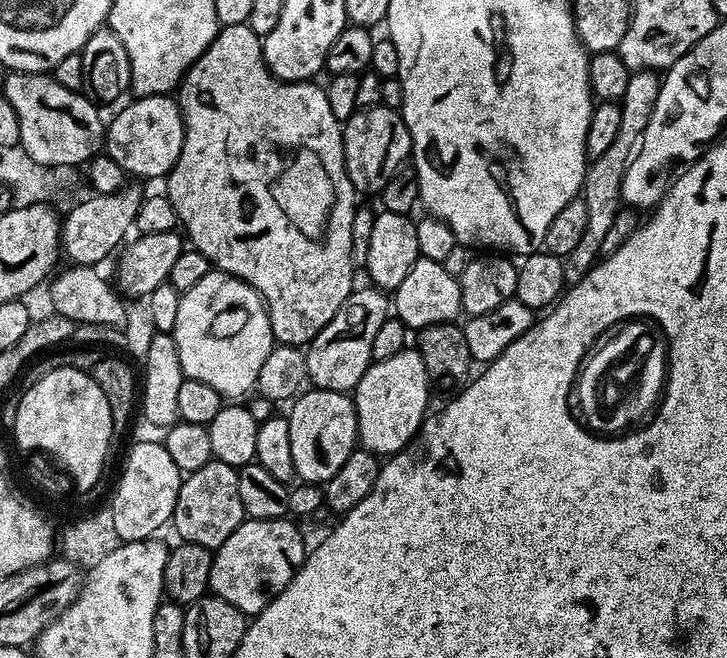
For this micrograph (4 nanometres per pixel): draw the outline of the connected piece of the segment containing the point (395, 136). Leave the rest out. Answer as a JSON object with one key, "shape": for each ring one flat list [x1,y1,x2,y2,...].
{"shape":[[383,106,361,108,353,112,349,120,343,121,342,131,344,133,344,165,348,171,350,182,357,193,372,192,372,194,379,194,386,186,386,182,390,182,392,175,401,171,405,167,406,161,411,157,412,139,403,115,395,108]]}

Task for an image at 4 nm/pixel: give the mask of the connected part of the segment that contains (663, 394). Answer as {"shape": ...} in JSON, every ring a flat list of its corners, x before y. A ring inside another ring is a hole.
{"shape":[[628,312,601,330,593,344,580,348,580,360,576,360,568,392,564,392,564,412,588,440,621,444,648,432,660,420,664,400,668,400,668,384,672,384,672,336,668,336,664,320,652,312],[612,364,620,364,616,380,612,380]]}

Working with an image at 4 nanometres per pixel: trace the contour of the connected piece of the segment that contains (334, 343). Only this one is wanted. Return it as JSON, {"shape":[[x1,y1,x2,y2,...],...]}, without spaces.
{"shape":[[367,287,353,290,338,314,334,314,334,318,330,318,330,322,326,322,324,329,307,345,308,379,315,387,351,393,362,374,366,374,366,370,374,363,374,337,378,335,382,322,390,319,390,300,384,297,387,295,381,289]]}

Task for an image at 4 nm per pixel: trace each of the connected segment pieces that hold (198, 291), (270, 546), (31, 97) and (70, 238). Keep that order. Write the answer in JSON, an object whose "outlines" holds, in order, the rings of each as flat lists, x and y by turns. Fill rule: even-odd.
{"outlines":[[[210,270,206,278,198,282,198,286,181,295,177,320,170,336,171,339,176,339,174,349,181,360,181,370,185,377,206,382,206,386,214,386,214,390,218,390,218,394,225,398,247,397,255,389,258,370,262,370,266,354,270,354,274,347,268,309,265,308,260,293,252,289,245,280,237,280,235,276,228,276,219,270]],[[288,518,279,520,245,519,244,523,238,526,238,530,234,530,234,534,230,534,230,538,226,538,226,542,222,542,222,546,215,549,208,583,209,589,226,602,230,602,230,606,243,612,245,617,251,618,262,610,266,610,269,602,282,590,286,590,288,583,296,576,296,571,304,564,306,555,304,540,300,537,299,530,291,522,293,523]],[[9,71,7,75,2,94,18,114,18,126,22,130,20,147,30,154,30,158,34,158,34,162,57,170,84,166,101,151,106,140,106,120,100,117,101,109,83,92,66,90,66,86,62,86,62,82,58,82,52,74]],[[129,183,114,194,89,195,89,200,74,205,69,210,68,217,66,215,63,217,60,230,60,246,63,255,65,257,68,255,72,259,69,261,73,265,95,266,102,259,111,257,115,253,115,248,120,243,123,245,129,239,128,231,130,233,133,231,138,206,145,198,145,193,140,192,140,188,136,184,139,183]]]}

